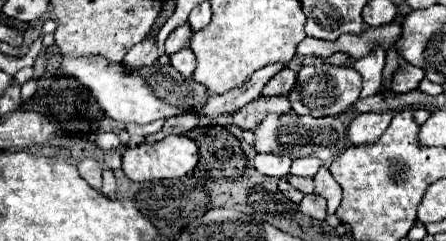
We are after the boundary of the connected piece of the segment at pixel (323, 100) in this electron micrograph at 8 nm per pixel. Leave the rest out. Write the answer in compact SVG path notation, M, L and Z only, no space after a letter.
M313 63L301 67L297 83L289 93L291 109L297 115L313 115L313 117L327 117L347 111L359 97L362 89L362 77L353 67L339 67L331 63Z

